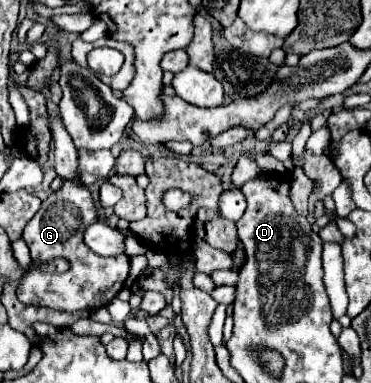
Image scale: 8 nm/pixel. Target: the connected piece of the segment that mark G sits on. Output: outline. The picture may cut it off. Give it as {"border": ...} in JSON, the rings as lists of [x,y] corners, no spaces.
{"border":[[[49,115],[49,131],[53,135],[53,153],[55,153],[55,171],[61,179],[65,179],[63,187],[51,193],[43,203],[35,217],[25,225],[23,239],[31,249],[31,259],[37,263],[45,263],[53,257],[65,257],[71,263],[71,271],[65,275],[41,275],[39,271],[29,271],[17,289],[17,299],[23,305],[47,307],[53,311],[93,311],[105,307],[123,287],[129,275],[130,258],[125,254],[111,257],[95,255],[83,243],[83,229],[99,219],[99,213],[93,205],[91,193],[75,181],[77,177],[77,149],[73,147],[73,139],[65,131],[59,115]]]}

